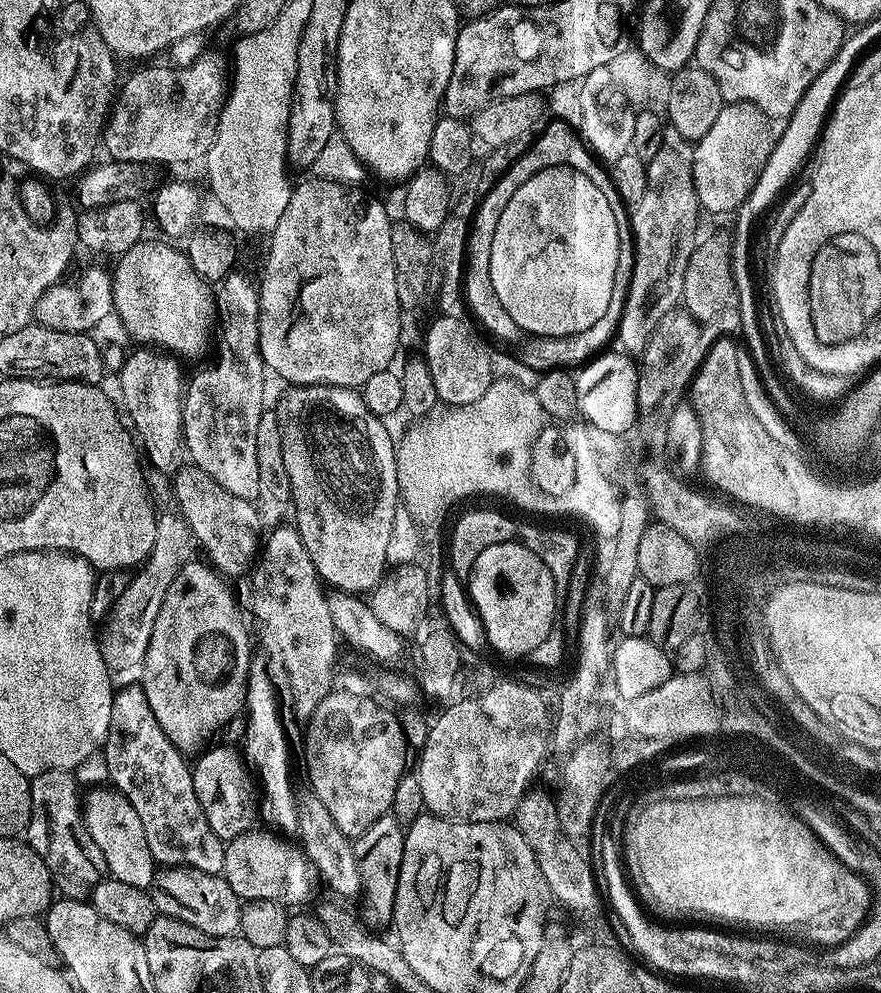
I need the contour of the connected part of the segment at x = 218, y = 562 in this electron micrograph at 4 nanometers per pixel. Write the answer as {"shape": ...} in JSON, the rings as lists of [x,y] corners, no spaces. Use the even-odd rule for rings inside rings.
{"shape":[[[193,467],[186,476],[177,475],[172,484],[175,505],[187,520],[195,543],[204,550],[205,559],[222,576],[247,575],[258,556],[262,540],[262,520],[256,504],[248,499],[239,498],[221,484],[214,482],[210,474],[201,468]]]}

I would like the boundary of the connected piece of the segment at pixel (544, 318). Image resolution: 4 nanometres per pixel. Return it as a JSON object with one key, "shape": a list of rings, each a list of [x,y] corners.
{"shape":[[[547,168],[530,182],[525,182],[518,190],[514,190],[514,198],[506,202],[506,210],[502,210],[502,218],[498,218],[498,230],[494,230],[494,246],[490,250],[490,282],[494,286],[494,294],[498,294],[498,302],[506,306],[510,318],[518,322],[518,326],[526,334],[539,338],[542,336],[573,336],[582,330],[590,330],[602,314],[606,314],[606,306],[610,306],[611,291],[614,289],[614,274],[618,270],[618,225],[614,223],[614,210],[610,210],[610,202],[606,202],[606,194],[573,168]]]}

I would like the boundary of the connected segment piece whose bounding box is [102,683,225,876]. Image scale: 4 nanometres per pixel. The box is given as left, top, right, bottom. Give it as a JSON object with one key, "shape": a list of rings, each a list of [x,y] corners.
{"shape":[[[139,683],[128,684],[112,697],[110,710],[110,730],[102,749],[104,768],[108,771],[111,787],[127,798],[130,806],[134,806],[138,818],[142,818],[142,830],[146,830],[146,842],[150,842],[150,854],[157,865],[165,868],[188,868],[202,871],[211,876],[221,875],[224,871],[225,841],[210,830],[210,822],[206,822],[206,814],[202,814],[202,806],[198,806],[198,794],[194,794],[194,778],[185,753],[181,752],[166,738],[158,718],[150,710],[148,699]]]}

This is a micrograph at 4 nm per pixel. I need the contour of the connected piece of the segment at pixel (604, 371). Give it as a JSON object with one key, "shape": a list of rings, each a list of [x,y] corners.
{"shape":[[[620,350],[615,351],[605,351],[597,355],[575,373],[577,413],[581,417],[584,415],[583,419],[601,434],[620,434],[633,427],[638,420],[636,404],[638,368],[634,362],[632,364],[633,359],[629,355]]]}

